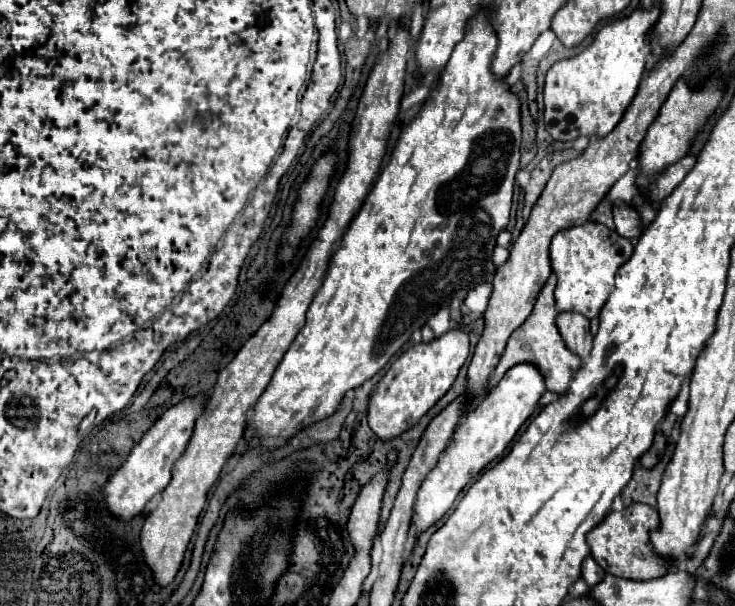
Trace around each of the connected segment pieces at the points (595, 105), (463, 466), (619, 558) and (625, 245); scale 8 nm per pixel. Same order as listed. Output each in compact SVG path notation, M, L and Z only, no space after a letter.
M635 9L629 17L613 21L597 33L595 41L577 57L555 63L543 89L545 127L555 141L575 141L577 137L605 137L615 129L623 111L637 93L649 45L645 31L657 21L659 9Z
M517 363L503 375L497 387L493 387L477 403L477 407L467 415L467 419L459 423L453 435L453 443L447 445L447 449L441 453L437 467L425 477L425 483L417 493L415 515L413 515L417 533L437 523L451 509L459 491L473 477L477 477L485 465L503 455L505 447L513 441L519 427L533 415L543 393L545 393L545 381L543 375L539 373L539 367L533 363Z
M633 503L623 511L611 511L589 535L587 543L593 559L611 575L631 579L631 581L649 581L669 573L669 563L657 559L649 545L649 531L659 525L659 515L653 507L645 503Z
M585 221L559 231L551 241L551 269L557 275L556 306L560 306L560 311L581 313L587 319L597 317L615 287L617 269L631 257L631 253L633 245L629 239L595 221Z

